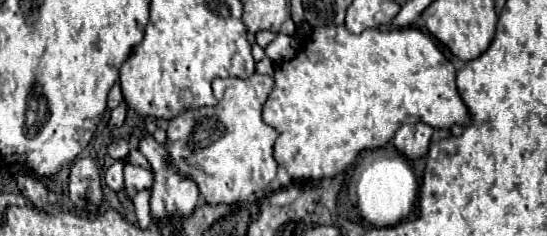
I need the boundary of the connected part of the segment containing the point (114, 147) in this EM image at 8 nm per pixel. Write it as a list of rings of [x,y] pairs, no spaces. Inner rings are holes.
[[[117,137],[117,139],[113,139],[113,141],[107,145],[107,151],[109,151],[109,155],[111,155],[113,159],[125,159],[127,153],[129,153],[129,145],[127,145],[125,139]]]

